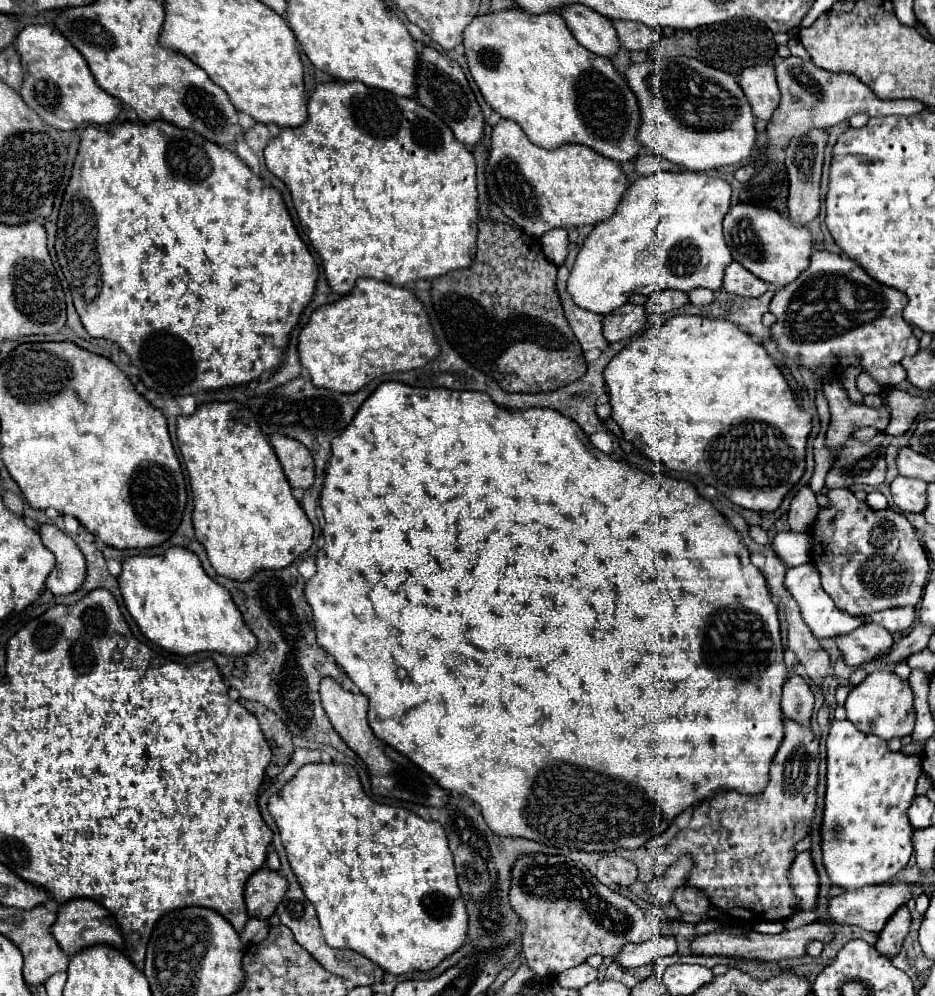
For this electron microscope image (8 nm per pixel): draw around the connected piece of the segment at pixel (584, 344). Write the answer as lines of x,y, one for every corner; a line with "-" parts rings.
559,266
559,274
557,274
557,286
559,286
559,296
565,308
565,316
577,336
577,340
581,342
581,348
587,350
605,350
609,346
609,342
603,336
603,316
583,310
579,306
573,306
573,300
569,298
567,290
565,290
565,282
567,282
569,270
565,266

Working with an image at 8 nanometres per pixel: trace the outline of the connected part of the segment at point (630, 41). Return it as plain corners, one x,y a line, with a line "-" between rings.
615,20
613,26
617,30
621,46
627,48
627,50
647,50
647,48
653,48
659,42
659,38
661,38
659,30
649,28
645,24

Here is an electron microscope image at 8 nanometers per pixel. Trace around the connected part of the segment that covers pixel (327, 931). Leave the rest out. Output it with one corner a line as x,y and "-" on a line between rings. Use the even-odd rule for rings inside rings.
307,764
307,766
303,766
273,796
273,800
269,800
269,812
271,812
277,828
279,828
283,846
287,850
289,864
291,864
291,868
293,868
293,872
295,872
301,888
303,888
305,896
315,906
319,922
321,922
323,938
331,948
353,950
353,952
369,958
371,962
379,964
385,972
397,976
397,974
411,974
411,972
427,972
427,970
439,966
441,960
455,954
465,944
469,918
467,918
467,908
465,908
463,894
457,886
457,872
455,872
455,864
453,864
453,854
449,850
443,826
439,826
437,822
427,822
427,820
419,818
417,814
413,814
405,808
393,808
393,806
377,804
375,800
371,800
365,794
365,790
361,786
361,780
357,776
357,770
353,766
347,766
347,764

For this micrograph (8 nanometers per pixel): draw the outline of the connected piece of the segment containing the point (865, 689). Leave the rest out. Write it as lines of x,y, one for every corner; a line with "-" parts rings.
879,668
871,672
859,686
853,686
853,690
847,696
845,710
847,718
865,734
873,734
885,740
891,738
903,738
913,732
915,726
915,696
909,686
909,680
899,678
895,672

